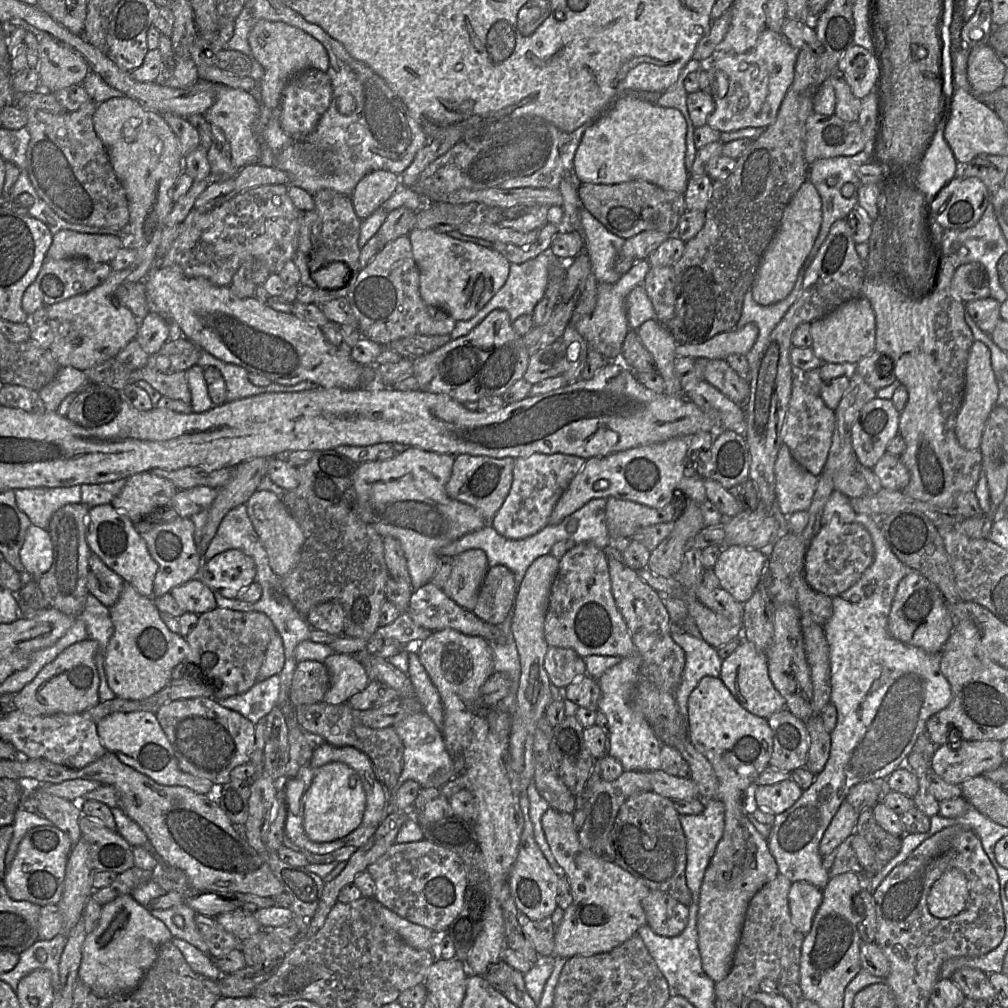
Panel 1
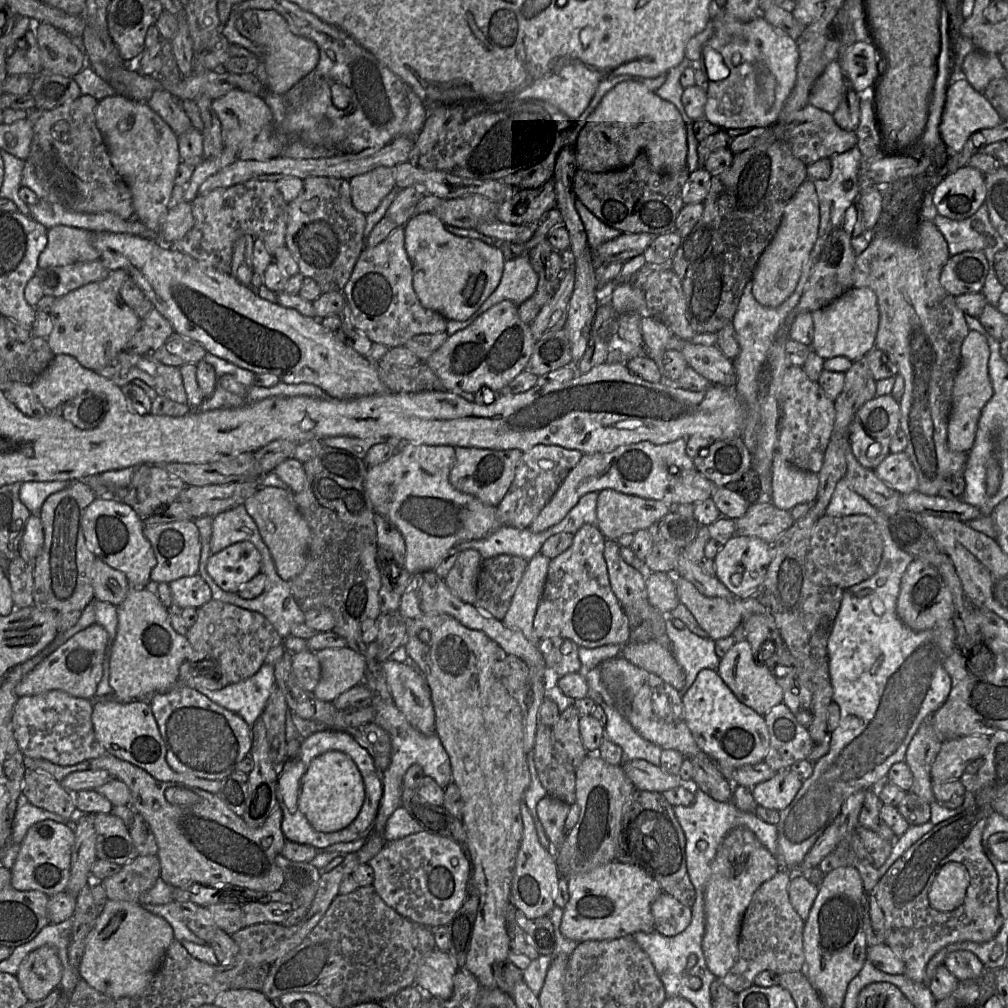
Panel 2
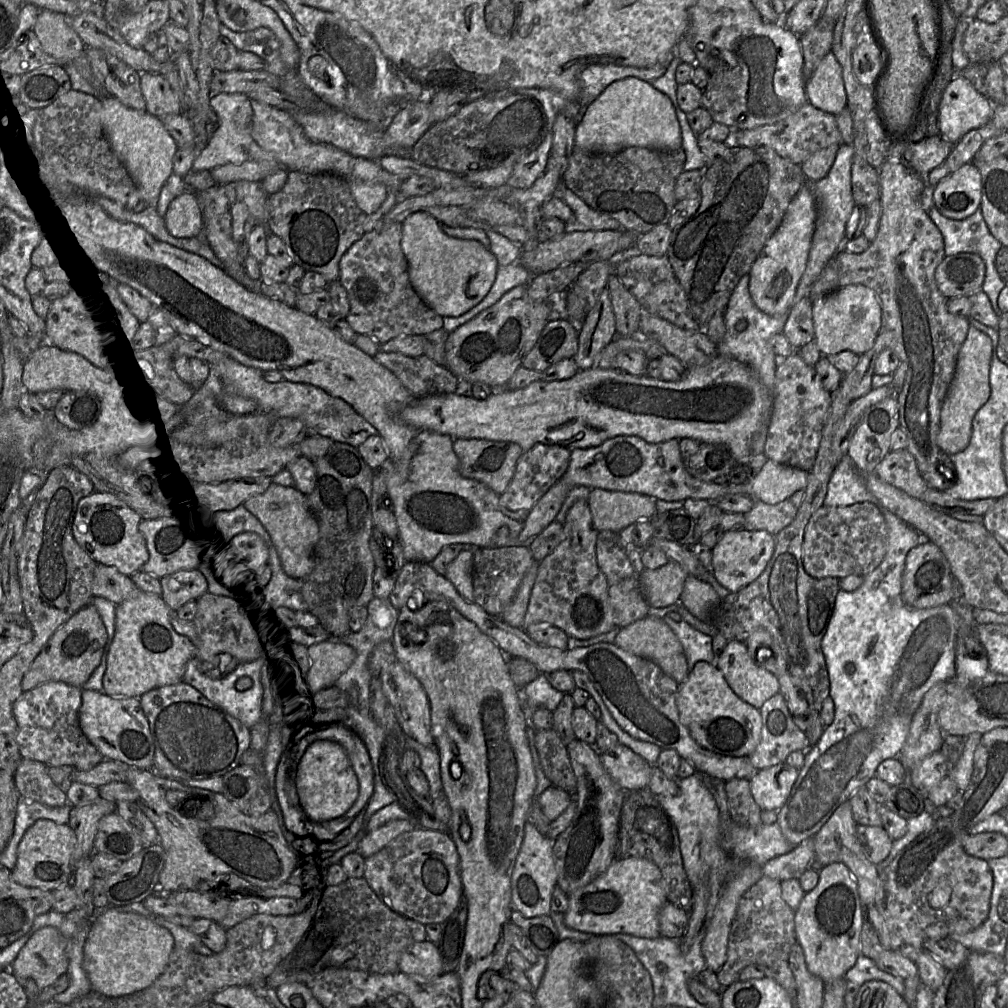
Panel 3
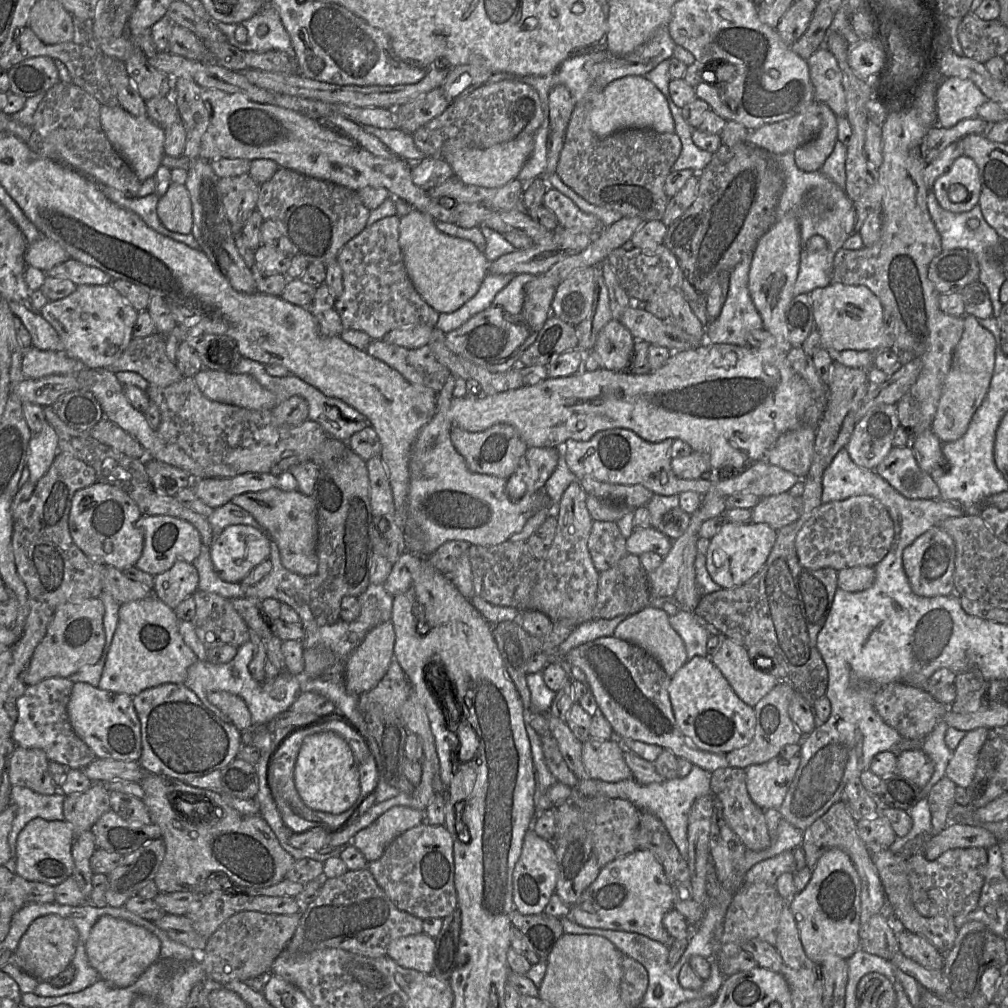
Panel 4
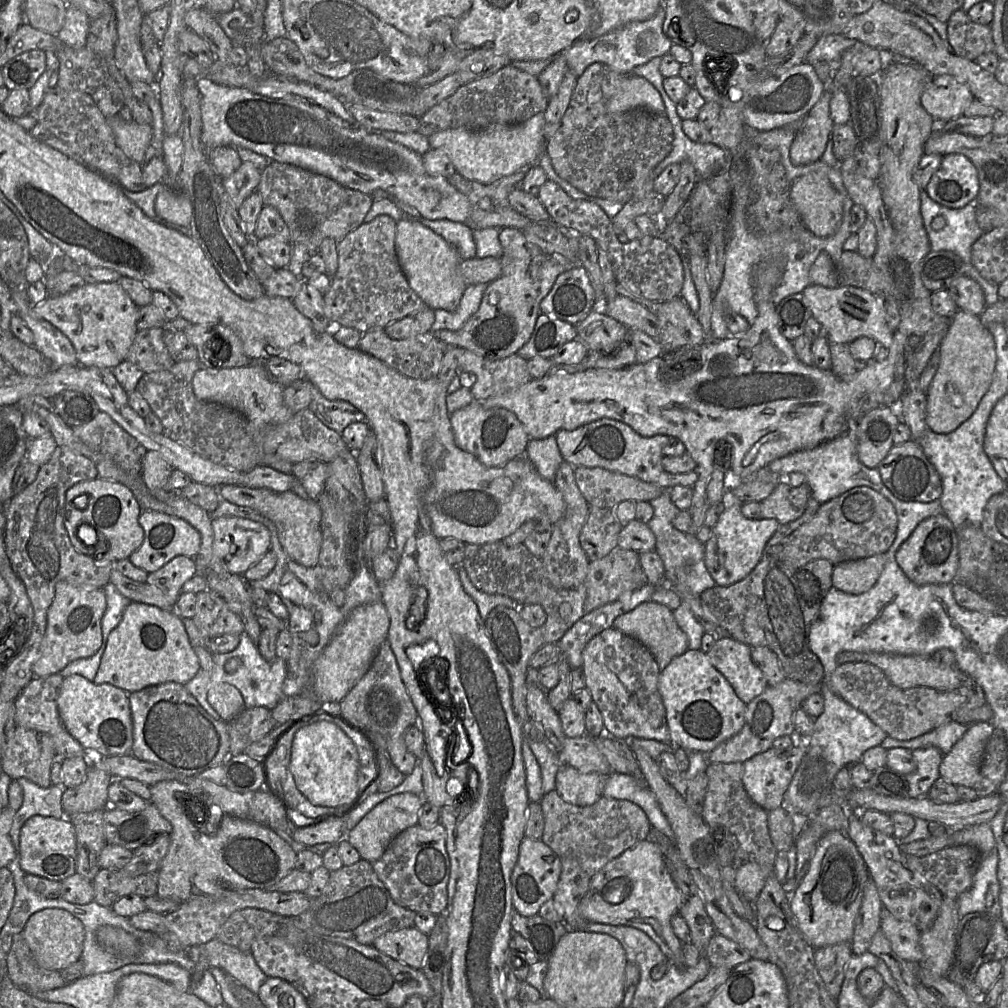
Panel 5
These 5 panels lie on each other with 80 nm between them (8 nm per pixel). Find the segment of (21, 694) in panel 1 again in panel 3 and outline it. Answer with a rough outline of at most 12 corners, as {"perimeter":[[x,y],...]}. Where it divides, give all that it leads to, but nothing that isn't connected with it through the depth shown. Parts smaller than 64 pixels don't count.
{"perimeter":[[86,605],[53,633],[22,691],[51,681],[83,689],[107,638]]}

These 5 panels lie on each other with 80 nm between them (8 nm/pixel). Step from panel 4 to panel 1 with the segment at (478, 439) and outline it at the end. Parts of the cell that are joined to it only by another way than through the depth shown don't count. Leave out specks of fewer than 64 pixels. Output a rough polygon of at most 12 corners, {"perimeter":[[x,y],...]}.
{"perimeter":[[455,456],[447,495],[487,524],[511,489],[515,459]]}

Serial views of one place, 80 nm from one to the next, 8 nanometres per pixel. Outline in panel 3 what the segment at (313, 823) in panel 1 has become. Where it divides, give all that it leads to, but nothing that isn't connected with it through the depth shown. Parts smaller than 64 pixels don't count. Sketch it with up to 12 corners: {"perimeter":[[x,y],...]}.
{"perimeter":[[319,742],[295,784],[316,823],[344,815],[359,795],[344,748]]}

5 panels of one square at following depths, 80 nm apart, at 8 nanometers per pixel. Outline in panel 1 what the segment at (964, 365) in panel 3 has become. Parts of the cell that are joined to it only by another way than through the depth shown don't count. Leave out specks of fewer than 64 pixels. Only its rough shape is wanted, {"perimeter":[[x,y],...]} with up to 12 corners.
{"perimeter":[[975,340],[955,424],[963,448],[979,450],[999,388],[991,352]]}

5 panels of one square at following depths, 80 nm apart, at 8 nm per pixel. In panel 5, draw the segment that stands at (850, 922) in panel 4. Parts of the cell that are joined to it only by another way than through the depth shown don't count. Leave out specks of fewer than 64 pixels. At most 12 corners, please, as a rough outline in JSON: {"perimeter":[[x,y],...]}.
{"perimeter":[[845,834],[818,841],[789,897],[813,949],[851,943],[869,879]]}

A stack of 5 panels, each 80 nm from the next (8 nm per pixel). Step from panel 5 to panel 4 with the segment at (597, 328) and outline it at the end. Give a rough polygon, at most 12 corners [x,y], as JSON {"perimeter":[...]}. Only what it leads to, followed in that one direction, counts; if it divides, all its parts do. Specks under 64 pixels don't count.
{"perimeter":[[612,319],[591,352],[612,371],[629,371],[636,339]]}

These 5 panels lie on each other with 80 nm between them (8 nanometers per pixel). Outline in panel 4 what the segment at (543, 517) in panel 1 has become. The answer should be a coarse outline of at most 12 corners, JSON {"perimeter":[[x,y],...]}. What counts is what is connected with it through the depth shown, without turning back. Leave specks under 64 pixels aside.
{"perimeter":[[529,448],[507,480],[518,501],[544,490],[556,448]]}

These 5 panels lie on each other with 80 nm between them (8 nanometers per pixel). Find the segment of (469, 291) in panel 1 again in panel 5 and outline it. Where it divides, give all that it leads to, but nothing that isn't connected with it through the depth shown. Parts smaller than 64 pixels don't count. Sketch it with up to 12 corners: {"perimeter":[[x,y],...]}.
{"perimeter":[[419,221],[397,222],[395,250],[427,306],[458,308],[462,257]]}

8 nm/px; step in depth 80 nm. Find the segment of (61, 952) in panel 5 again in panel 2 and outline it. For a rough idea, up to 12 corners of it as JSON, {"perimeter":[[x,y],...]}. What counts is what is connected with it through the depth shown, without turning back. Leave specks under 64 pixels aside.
{"perimeter":[[42,946],[27,955],[15,977],[27,1000],[59,987],[62,964]]}

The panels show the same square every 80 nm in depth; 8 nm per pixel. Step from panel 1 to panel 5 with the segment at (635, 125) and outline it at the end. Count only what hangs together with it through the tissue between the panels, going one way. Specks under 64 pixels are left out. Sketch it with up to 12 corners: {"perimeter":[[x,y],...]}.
{"perimeter":[[631,74],[607,104],[609,113],[645,109],[665,115],[659,91]]}

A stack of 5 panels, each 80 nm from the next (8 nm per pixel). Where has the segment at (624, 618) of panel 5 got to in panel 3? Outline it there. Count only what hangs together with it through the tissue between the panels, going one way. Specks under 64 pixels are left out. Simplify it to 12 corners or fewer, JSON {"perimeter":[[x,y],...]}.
{"perimeter":[[663,618],[619,628],[615,645],[651,660],[678,685],[683,647]]}

